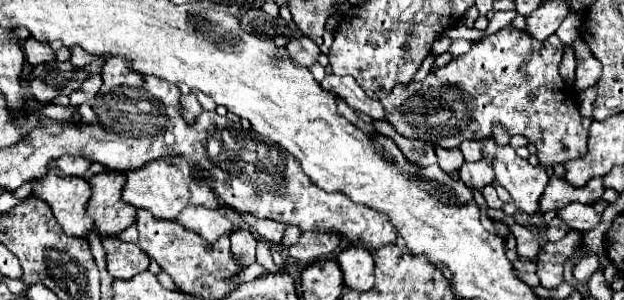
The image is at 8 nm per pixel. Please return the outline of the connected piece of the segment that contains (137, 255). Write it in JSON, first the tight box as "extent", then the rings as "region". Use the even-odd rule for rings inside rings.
{"extent":[102,238,150,280],"region":[[[104,238],[102,246],[106,252],[106,270],[112,278],[130,280],[148,270],[150,258],[136,244],[128,244],[118,238]]]}

